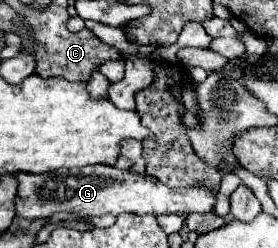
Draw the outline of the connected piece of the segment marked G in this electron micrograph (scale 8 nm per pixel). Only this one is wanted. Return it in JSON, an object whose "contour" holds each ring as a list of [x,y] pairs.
{"contour":[[[107,165],[83,167],[83,169],[57,169],[51,173],[17,173],[19,191],[17,191],[17,215],[25,219],[51,217],[55,213],[77,213],[81,217],[93,215],[189,215],[189,213],[209,213],[215,207],[217,193],[205,187],[187,187],[187,189],[169,189],[157,177],[147,173],[121,171]]]}

